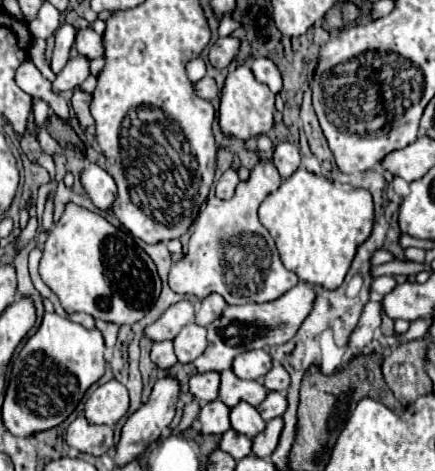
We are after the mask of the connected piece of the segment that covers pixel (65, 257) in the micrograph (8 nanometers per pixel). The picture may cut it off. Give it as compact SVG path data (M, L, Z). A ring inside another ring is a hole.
M75 203L65 205L61 219L47 235L39 271L69 315L83 311L117 325L143 319L161 293L157 269L133 235Z

